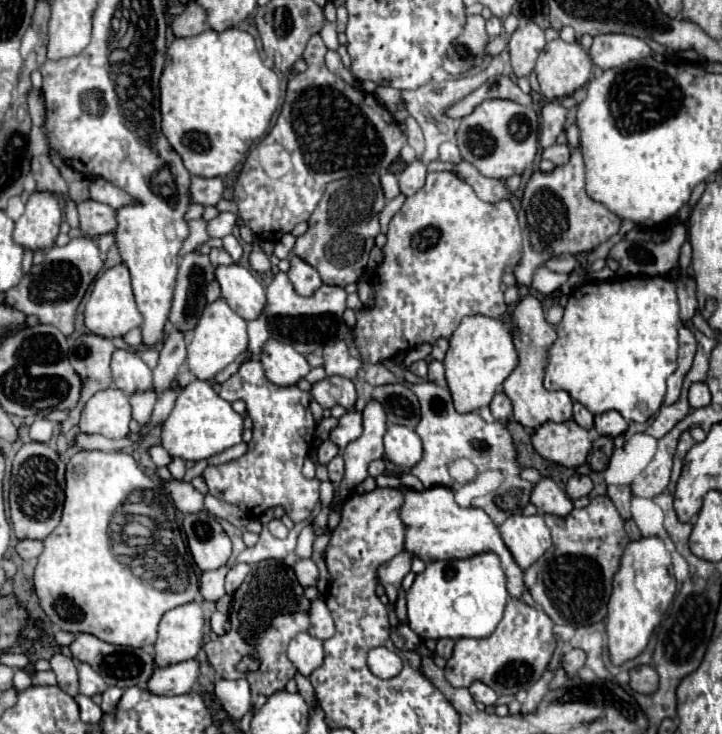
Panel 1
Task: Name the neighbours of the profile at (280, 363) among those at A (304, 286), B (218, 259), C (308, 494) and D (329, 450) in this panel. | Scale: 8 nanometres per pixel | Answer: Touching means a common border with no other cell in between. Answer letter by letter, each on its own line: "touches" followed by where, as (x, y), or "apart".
A: apart
B: apart
C: touches (270, 380)
D: apart

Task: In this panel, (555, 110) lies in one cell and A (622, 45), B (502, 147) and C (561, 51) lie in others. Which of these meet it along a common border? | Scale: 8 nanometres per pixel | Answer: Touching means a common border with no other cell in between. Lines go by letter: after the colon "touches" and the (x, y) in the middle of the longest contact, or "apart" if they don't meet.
A: apart
B: touches (538, 131)
C: touches (552, 100)

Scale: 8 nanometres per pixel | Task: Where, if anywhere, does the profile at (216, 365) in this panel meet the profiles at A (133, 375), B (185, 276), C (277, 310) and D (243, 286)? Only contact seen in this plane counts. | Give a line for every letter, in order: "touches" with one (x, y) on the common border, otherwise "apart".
A: apart
B: touches (198, 319)
C: touches (248, 334)
D: touches (233, 310)

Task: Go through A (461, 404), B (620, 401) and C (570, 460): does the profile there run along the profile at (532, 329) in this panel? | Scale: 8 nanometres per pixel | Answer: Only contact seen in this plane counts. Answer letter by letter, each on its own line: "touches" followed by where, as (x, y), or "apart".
A: touches (517, 357)
B: touches (545, 371)
C: touches (553, 421)

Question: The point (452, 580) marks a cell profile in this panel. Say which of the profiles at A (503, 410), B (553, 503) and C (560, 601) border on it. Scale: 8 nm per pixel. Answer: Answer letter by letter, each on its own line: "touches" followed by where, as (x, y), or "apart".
A: apart
B: apart
C: apart

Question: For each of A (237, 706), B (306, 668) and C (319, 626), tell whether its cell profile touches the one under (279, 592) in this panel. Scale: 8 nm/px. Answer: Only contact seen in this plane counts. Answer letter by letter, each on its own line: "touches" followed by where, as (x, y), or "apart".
A: touches (239, 678)
B: touches (287, 648)
C: touches (309, 617)

